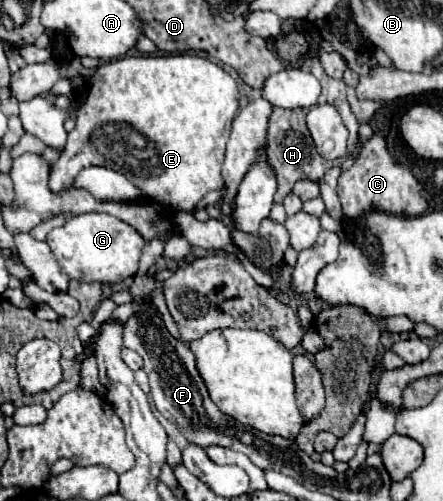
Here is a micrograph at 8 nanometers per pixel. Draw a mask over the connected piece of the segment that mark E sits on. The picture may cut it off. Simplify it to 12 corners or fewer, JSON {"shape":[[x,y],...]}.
{"shape":[[198,55],[92,77],[50,171],[192,211],[222,189],[238,85]]}

